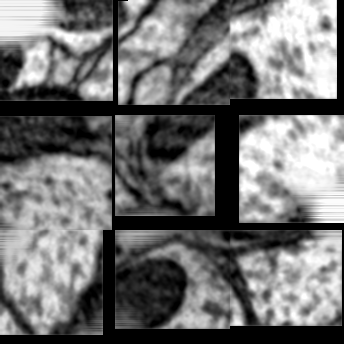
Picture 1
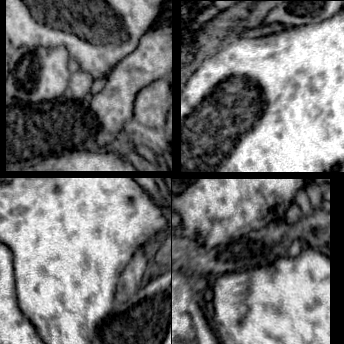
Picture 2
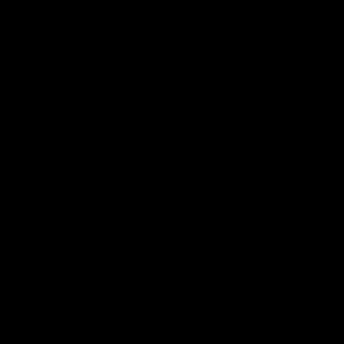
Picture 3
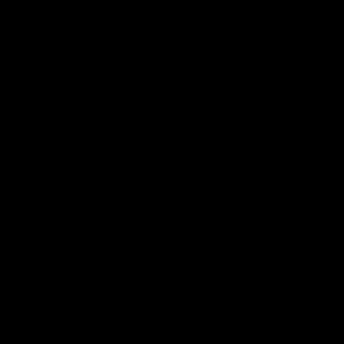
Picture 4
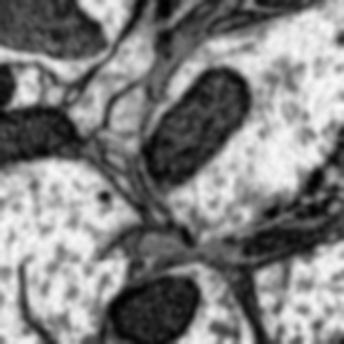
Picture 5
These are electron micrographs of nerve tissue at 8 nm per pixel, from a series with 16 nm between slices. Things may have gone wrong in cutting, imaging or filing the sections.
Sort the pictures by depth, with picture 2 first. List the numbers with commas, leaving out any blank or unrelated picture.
2, 5, 1

